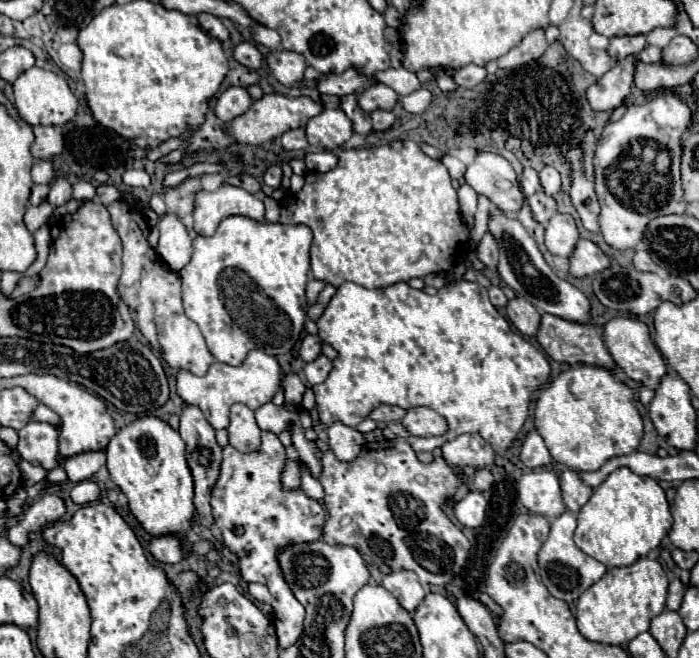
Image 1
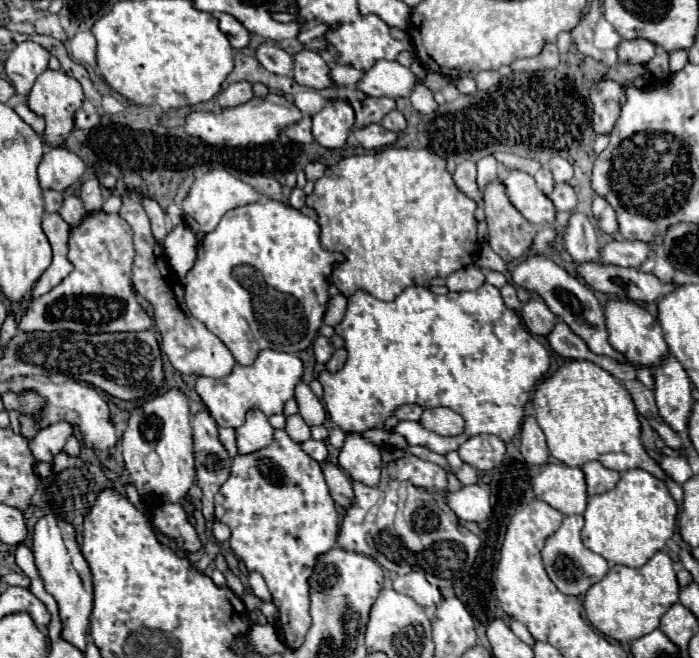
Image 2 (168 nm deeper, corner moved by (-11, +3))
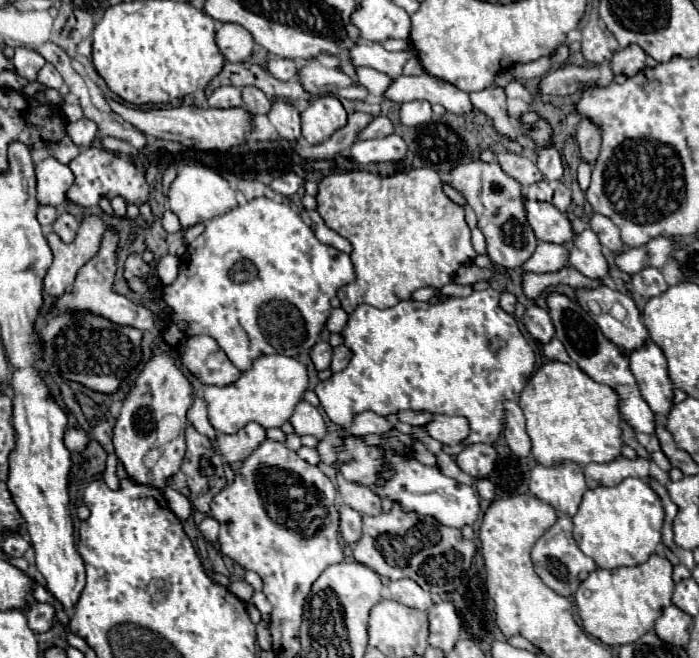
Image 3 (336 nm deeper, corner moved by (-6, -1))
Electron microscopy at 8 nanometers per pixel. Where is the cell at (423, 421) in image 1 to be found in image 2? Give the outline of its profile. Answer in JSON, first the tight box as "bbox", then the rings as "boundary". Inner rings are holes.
{"bbox":[420,407,464,435],"boundary":[[[436,407],[436,409],[426,409],[422,413],[420,425],[438,435],[460,435],[464,429],[464,419],[448,407]]]}

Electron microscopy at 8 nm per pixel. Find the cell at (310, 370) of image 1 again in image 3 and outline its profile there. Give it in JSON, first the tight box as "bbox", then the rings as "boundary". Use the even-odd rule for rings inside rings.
{"bbox":[331,345,353,373],"boundary":[[[345,345],[335,347],[335,351],[333,351],[333,363],[331,363],[331,371],[333,371],[333,373],[343,371],[343,369],[347,367],[347,363],[351,361],[351,357],[353,357],[353,353],[351,353],[351,351],[349,351]]]}

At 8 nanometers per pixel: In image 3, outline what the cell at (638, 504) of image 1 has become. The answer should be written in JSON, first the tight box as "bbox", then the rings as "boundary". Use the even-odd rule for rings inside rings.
{"bbox":[573,477,665,569],"boundary":[[[629,477],[615,487],[589,489],[583,495],[583,503],[573,515],[573,539],[577,541],[579,549],[601,569],[633,567],[645,563],[649,555],[655,553],[655,547],[661,543],[663,517],[665,511],[661,499],[649,487],[649,483]]]}

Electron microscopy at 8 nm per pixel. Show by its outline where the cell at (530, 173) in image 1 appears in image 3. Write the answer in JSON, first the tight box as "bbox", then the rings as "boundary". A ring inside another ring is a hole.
{"bbox":[525,181,553,201],"boundary":[[[541,181],[541,183],[533,183],[531,187],[527,187],[525,195],[527,199],[535,199],[535,201],[551,201],[553,189],[549,187],[547,181]]]}

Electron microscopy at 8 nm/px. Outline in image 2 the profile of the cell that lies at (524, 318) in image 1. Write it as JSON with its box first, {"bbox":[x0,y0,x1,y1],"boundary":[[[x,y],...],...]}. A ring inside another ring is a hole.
{"bbox":[522,299,556,335],"boundary":[[[530,299],[524,303],[522,319],[534,335],[548,335],[556,325],[556,315],[546,307],[542,299]]]}

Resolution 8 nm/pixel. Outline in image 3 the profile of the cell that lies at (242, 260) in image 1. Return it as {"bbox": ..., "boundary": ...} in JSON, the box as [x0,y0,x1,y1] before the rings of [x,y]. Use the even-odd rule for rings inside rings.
{"bbox":[163,199,355,371],"boundary":[[[253,199],[241,207],[235,207],[219,217],[213,217],[211,221],[205,223],[205,231],[187,245],[187,251],[185,255],[179,259],[179,275],[177,279],[169,285],[169,287],[163,287],[163,299],[167,301],[167,305],[173,309],[175,313],[175,323],[179,327],[187,325],[189,331],[193,335],[211,335],[219,345],[221,349],[227,353],[227,357],[231,359],[231,363],[239,369],[239,371],[247,371],[251,369],[253,361],[261,355],[271,355],[271,353],[279,353],[279,355],[289,355],[289,357],[297,357],[297,355],[303,355],[303,353],[309,353],[311,347],[317,343],[319,339],[319,333],[321,329],[325,327],[327,319],[329,319],[329,313],[331,313],[331,299],[337,295],[337,289],[347,285],[347,283],[353,283],[355,281],[355,271],[353,271],[353,263],[349,259],[347,253],[331,247],[331,245],[325,245],[321,243],[313,229],[309,225],[305,225],[299,217],[299,213],[289,207],[287,203],[275,203],[271,199]]]}

